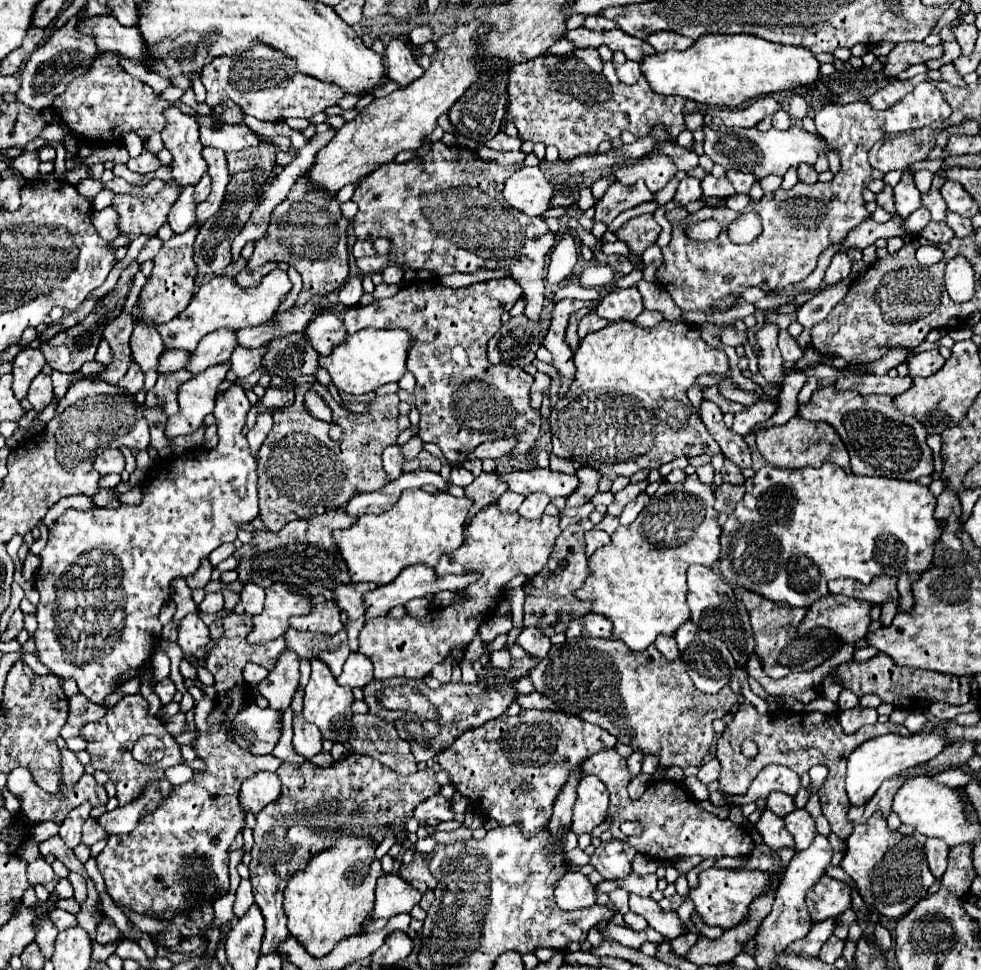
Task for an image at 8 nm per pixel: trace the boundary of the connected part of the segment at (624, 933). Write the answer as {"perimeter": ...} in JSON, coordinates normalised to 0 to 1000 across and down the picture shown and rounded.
{"perimeter":[[[621,952],[616,956],[614,965],[615,968],[625,968],[636,975],[647,978],[651,978],[653,973],[657,971],[671,973],[677,969],[681,969],[662,955],[656,959],[646,960],[638,955],[630,955],[625,952]]]}

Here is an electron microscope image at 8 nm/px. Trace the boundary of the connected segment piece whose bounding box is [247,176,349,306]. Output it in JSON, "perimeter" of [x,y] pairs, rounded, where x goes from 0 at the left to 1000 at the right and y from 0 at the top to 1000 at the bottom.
{"perimeter":[[[309,181],[295,198],[295,204],[280,214],[274,237],[270,245],[262,249],[252,274],[262,276],[276,268],[301,274],[309,285],[309,299],[303,309],[303,313],[309,315],[317,305],[333,305],[354,291],[354,233],[356,229],[350,225],[341,202],[327,200],[327,196],[315,198],[313,181]]]}

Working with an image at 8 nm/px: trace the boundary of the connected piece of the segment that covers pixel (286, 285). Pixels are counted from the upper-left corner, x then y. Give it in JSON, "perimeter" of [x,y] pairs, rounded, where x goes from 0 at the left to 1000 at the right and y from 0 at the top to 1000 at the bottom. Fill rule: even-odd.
{"perimeter":[[[280,276],[278,280],[270,282],[266,291],[258,297],[246,297],[240,287],[235,285],[219,285],[213,291],[209,291],[203,301],[197,305],[195,313],[174,332],[168,332],[162,336],[162,342],[166,346],[168,359],[178,361],[193,361],[197,363],[203,355],[203,351],[223,338],[233,338],[233,340],[246,340],[252,336],[266,336],[274,332],[284,313],[291,309],[291,305],[297,301],[297,289],[291,278]]]}

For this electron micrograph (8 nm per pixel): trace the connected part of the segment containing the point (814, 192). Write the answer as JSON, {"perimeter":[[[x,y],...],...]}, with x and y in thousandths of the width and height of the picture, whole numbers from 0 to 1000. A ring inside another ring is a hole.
{"perimeter":[[[939,85],[920,103],[898,115],[890,113],[886,105],[841,109],[837,115],[833,115],[831,130],[833,136],[845,146],[845,151],[855,153],[857,157],[857,175],[851,179],[851,184],[843,190],[833,188],[829,192],[814,188],[804,198],[794,194],[788,200],[780,200],[774,208],[764,210],[761,216],[774,221],[778,233],[778,239],[766,252],[747,252],[743,247],[741,233],[753,225],[753,219],[745,214],[719,212],[698,225],[700,231],[729,225],[737,237],[727,249],[706,249],[698,245],[698,231],[684,231],[686,245],[682,254],[676,256],[678,272],[670,280],[670,291],[677,295],[696,322],[723,322],[723,318],[733,307],[743,303],[753,305],[759,297],[770,295],[778,301],[790,301],[821,289],[831,278],[833,266],[841,254],[859,249],[865,237],[886,225],[878,198],[886,186],[900,184],[900,179],[888,173],[884,167],[884,157],[890,148],[908,136],[925,136],[951,126],[963,125],[969,116],[967,107],[959,101],[959,95],[949,85]]]}

